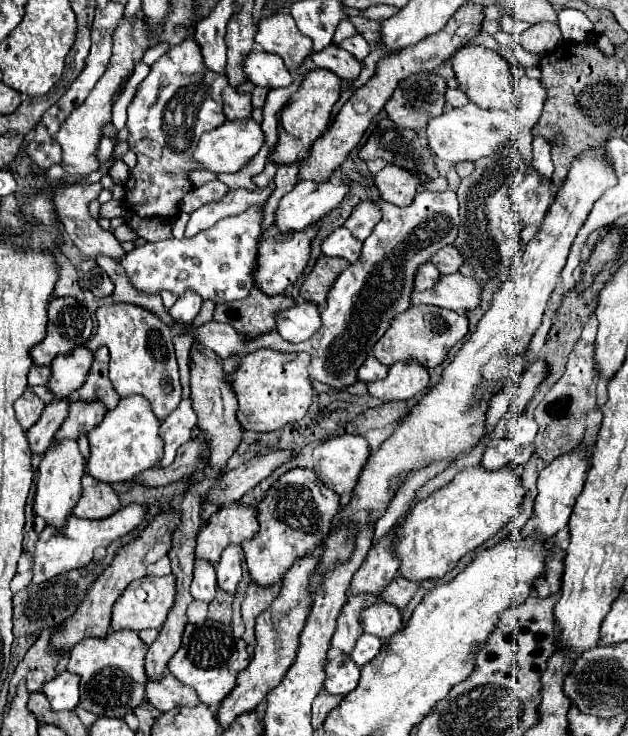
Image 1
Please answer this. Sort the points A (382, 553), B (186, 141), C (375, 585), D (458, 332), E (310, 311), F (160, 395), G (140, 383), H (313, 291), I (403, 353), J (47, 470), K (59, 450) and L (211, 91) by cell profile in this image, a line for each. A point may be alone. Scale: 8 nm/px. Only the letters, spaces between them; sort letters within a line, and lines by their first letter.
A C
B L
D I
E
F G
H
J K

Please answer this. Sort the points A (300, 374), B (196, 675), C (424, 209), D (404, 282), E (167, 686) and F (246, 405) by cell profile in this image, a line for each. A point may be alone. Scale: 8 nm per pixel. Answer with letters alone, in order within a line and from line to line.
A F
B
C D
E

